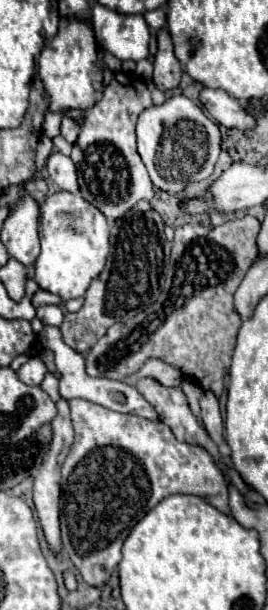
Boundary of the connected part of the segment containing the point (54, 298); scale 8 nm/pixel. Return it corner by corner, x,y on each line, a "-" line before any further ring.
38,289
34,295
32,295
32,305
34,307
40,307
40,305
62,305
62,299
58,295
52,295
48,291
42,291

